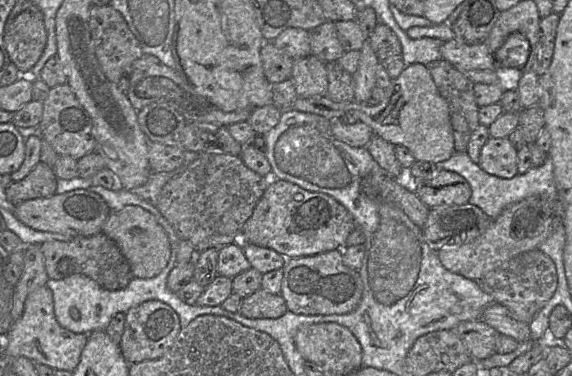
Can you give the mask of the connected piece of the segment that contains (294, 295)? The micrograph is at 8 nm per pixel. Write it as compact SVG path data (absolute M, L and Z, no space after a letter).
M343 250L287 260L281 295L289 311L302 315L347 314L360 303L363 282L358 271L344 264Z

